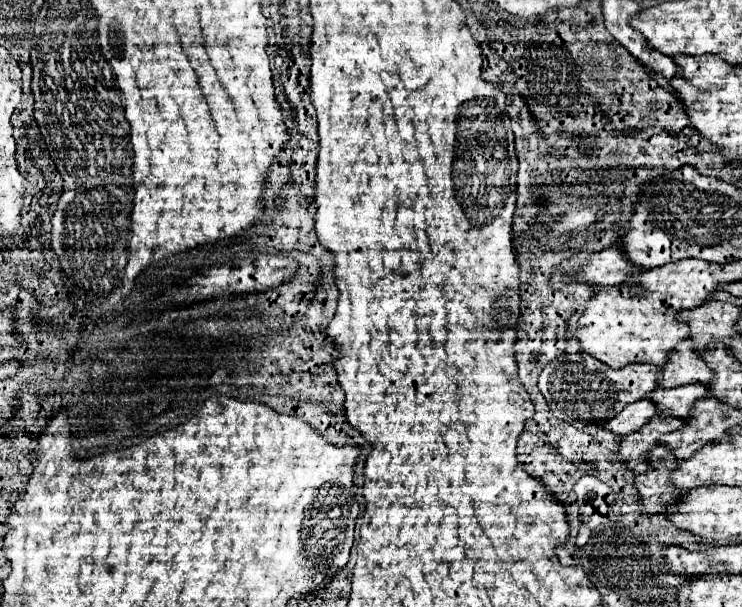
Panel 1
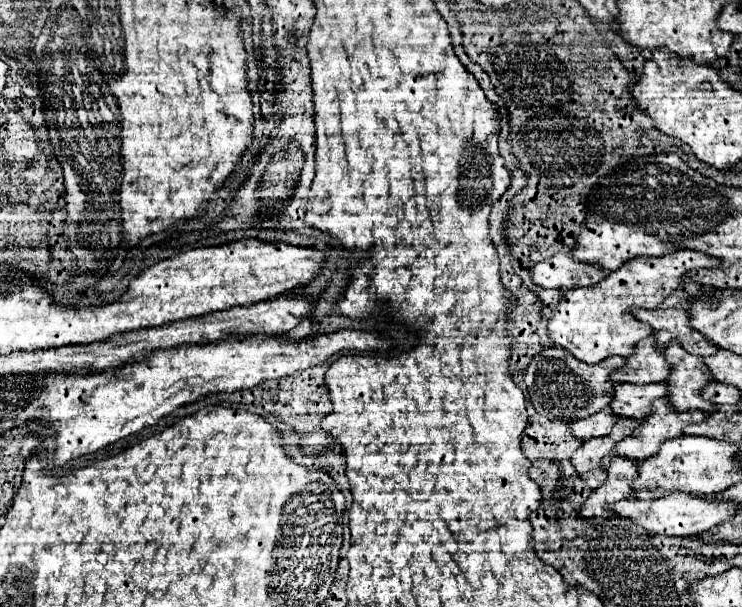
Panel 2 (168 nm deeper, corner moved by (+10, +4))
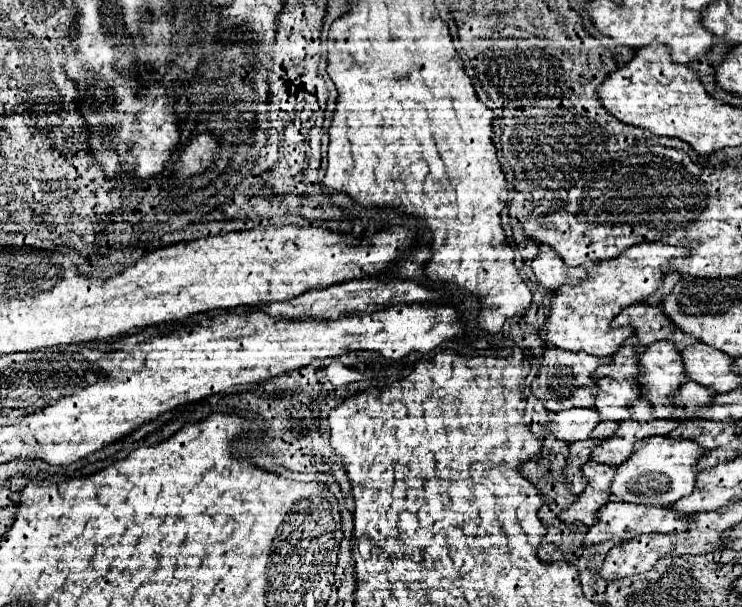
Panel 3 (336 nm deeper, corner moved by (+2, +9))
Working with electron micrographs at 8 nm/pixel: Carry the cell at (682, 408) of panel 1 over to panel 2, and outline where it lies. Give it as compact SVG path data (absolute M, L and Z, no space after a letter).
M616 383L610 409L618 417L628 417L642 421L650 413L650 405L654 399L666 397L666 385L630 385L630 383Z

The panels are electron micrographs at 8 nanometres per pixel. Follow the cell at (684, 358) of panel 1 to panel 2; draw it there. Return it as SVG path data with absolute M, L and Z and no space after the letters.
M646 337L636 343L634 355L626 357L626 365L622 369L616 369L616 373L610 373L612 381L618 383L658 383L666 379L666 373L670 371L670 363L664 361L662 353L654 345L654 337Z

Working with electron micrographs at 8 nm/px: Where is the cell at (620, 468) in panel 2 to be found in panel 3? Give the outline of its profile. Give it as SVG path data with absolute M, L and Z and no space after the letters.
M588 460L582 466L582 470L588 476L588 486L570 504L570 508L560 514L560 520L584 522L590 526L590 524L594 524L594 520L598 520L598 508L602 508L610 500L610 480L614 478L614 472L618 468L606 468L606 464Z

